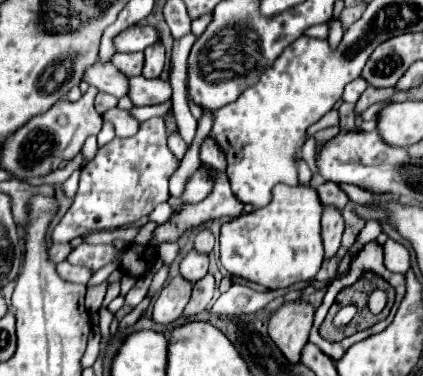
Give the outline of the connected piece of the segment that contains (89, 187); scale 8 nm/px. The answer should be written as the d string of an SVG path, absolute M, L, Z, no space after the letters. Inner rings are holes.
M150 118L142 122L140 130L132 138L114 138L106 146L102 146L96 154L96 158L82 168L80 174L80 186L76 192L76 198L72 202L72 208L66 212L66 216L60 220L60 224L52 232L54 242L70 242L72 238L86 236L94 230L116 230L120 226L128 226L142 216L148 216L158 204L168 202L168 180L176 172L178 160L172 156L172 152L166 146L166 130L162 118Z

